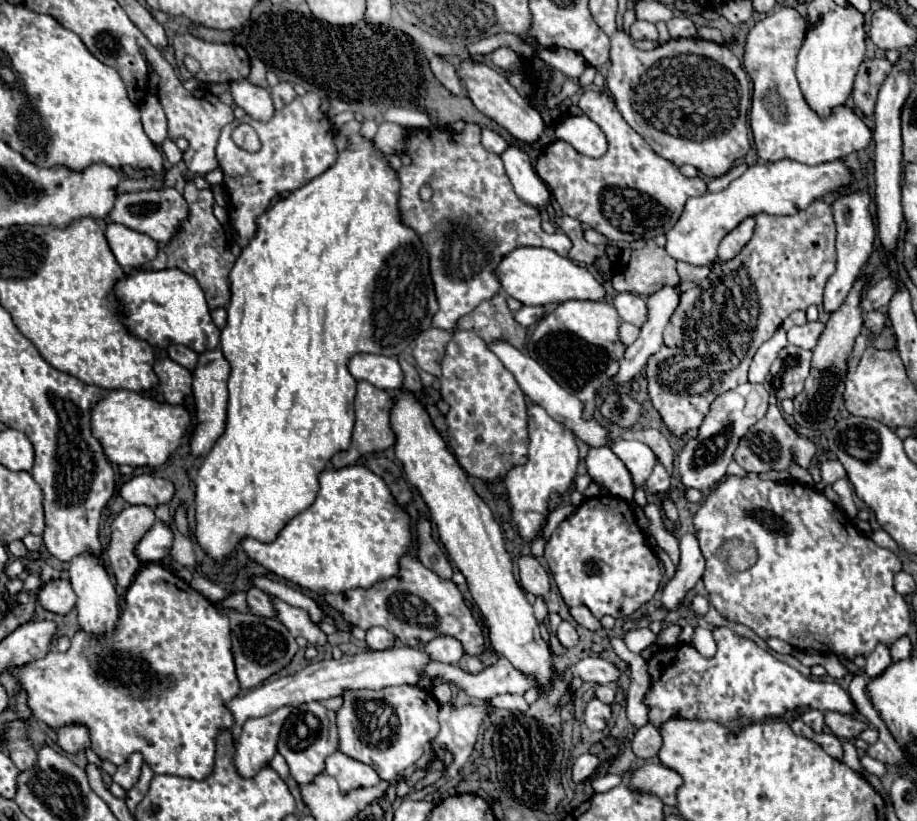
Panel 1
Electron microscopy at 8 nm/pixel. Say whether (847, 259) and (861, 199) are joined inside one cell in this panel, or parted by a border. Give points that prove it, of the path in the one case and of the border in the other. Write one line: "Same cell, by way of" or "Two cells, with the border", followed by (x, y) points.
Same cell, by way of (851, 257), (851, 244)

